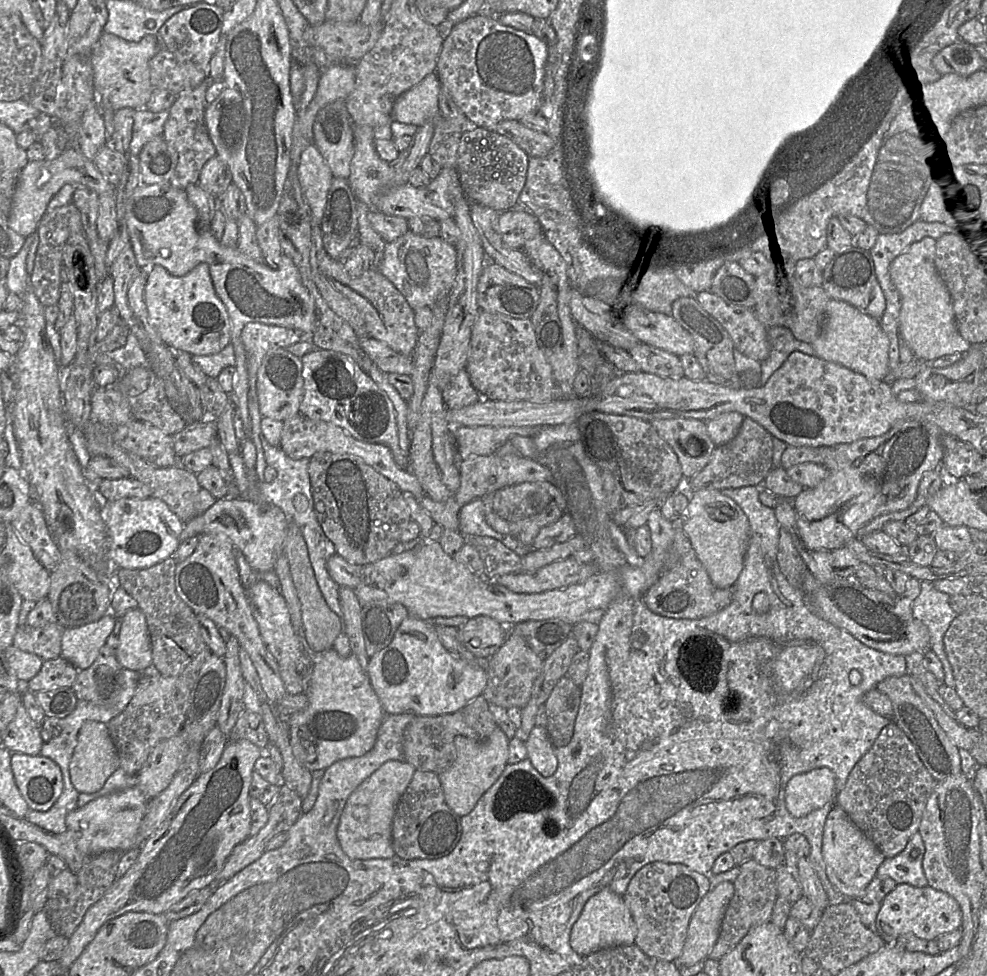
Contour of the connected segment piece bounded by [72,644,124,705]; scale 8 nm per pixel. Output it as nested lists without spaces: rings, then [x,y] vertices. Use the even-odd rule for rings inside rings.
[[[104,644],[91,666],[78,671],[72,686],[77,699],[100,705],[109,703],[120,688],[117,677],[123,668],[115,649]]]

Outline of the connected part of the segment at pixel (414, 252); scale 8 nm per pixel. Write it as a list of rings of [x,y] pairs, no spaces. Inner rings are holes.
[[[409,230],[393,242],[386,243],[379,271],[405,297],[413,310],[434,305],[441,294],[452,291],[457,267],[457,250],[440,236],[425,238]]]

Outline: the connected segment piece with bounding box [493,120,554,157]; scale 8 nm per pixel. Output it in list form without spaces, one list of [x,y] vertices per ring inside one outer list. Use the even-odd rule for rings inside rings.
[[[516,120],[500,121],[493,131],[513,141],[530,157],[545,157],[554,146],[554,141],[549,135],[529,129]]]

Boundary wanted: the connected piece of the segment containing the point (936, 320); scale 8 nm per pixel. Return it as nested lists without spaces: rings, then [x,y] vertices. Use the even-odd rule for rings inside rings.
[[[925,237],[911,244],[890,265],[891,280],[900,293],[899,333],[914,356],[934,360],[953,353],[966,353],[971,343],[957,330],[950,293],[935,267],[937,240]]]

